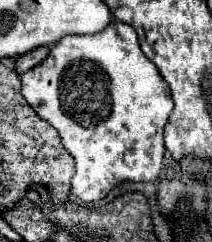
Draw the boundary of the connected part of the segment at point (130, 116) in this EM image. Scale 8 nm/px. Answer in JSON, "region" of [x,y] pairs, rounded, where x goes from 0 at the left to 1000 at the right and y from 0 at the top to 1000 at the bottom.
{"region":[[[538,83],[481,132],[434,140],[434,149],[302,149],[274,182],[255,182],[236,198],[236,223],[179,273],[160,273],[160,281],[142,281],[132,298],[104,306],[104,397],[123,405],[123,421],[170,455],[170,471],[198,496],[217,496],[226,512],[245,512],[274,537],[292,603],[340,636],[340,653],[358,669],[358,719],[340,727],[330,793],[358,818],[377,818],[387,835],[406,835],[406,843],[415,835],[462,835],[462,826],[500,818],[575,752],[726,752],[726,744],[755,736],[764,669],[774,669],[774,521],[783,521],[783,496],[792,496],[792,479],[821,446],[821,421],[811,421],[783,331],[764,331],[764,306],[745,298],[745,281],[726,281],[726,264],[708,248],[689,248],[689,231],[660,207],[651,149],[642,149],[632,116],[613,116],[604,99]]]}

